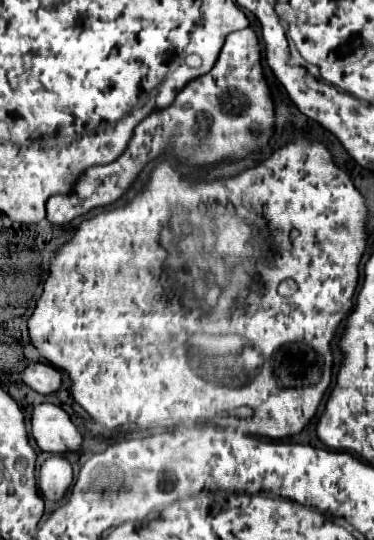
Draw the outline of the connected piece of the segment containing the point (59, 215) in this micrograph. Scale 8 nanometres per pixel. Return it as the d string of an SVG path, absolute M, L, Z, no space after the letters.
M247 27L227 35L219 59L209 73L189 81L167 109L153 111L135 127L135 133L119 159L109 165L89 167L79 181L75 181L71 193L53 195L47 201L47 219L51 223L67 223L93 207L117 201L143 167L167 147L177 147L177 155L189 165L211 165L221 159L245 157L255 151L257 143L265 143L271 137L271 131L273 101L263 79L257 35Z

